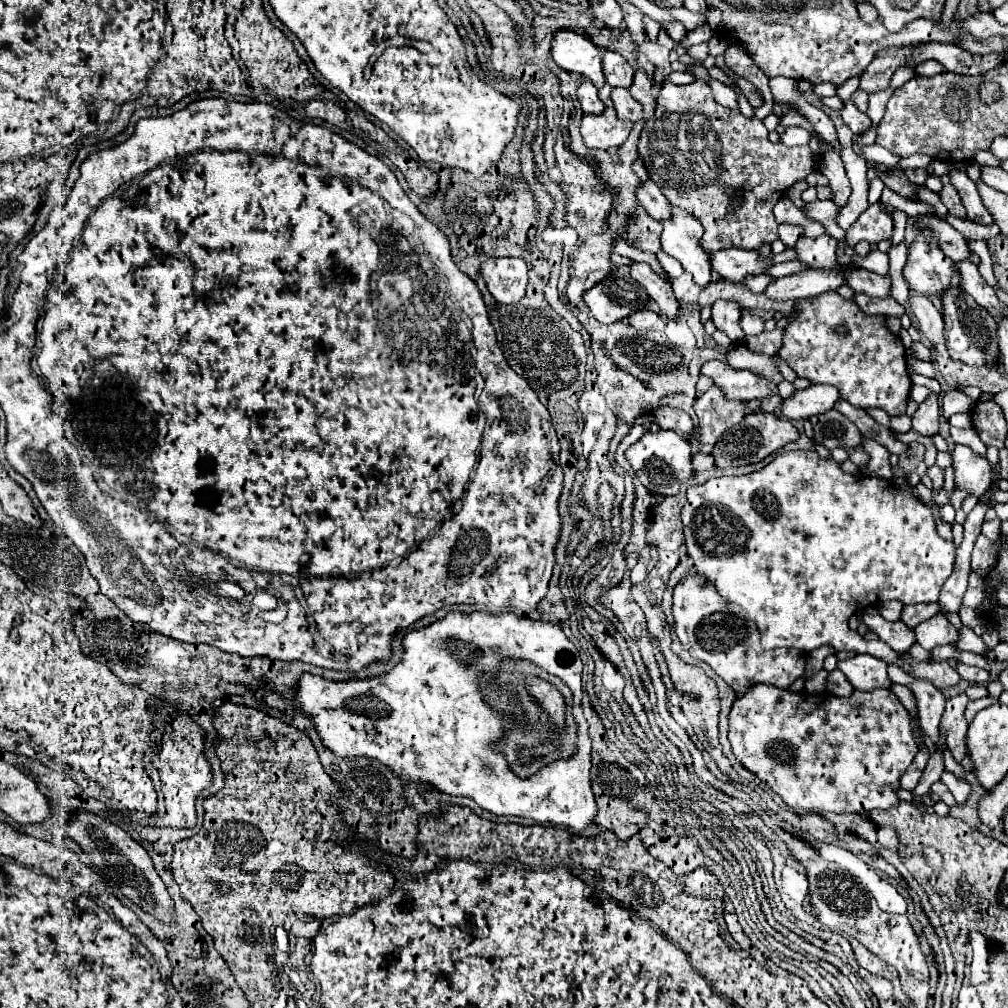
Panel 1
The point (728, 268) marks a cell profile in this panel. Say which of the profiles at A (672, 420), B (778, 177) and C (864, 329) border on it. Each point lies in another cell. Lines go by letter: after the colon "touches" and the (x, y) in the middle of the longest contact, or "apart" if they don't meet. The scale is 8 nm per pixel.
A: apart
B: touches (734, 247)
C: apart

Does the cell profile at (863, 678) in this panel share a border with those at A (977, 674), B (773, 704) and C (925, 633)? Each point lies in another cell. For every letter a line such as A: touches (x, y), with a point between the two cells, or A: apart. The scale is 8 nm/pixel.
A: apart
B: touches (871, 689)
C: apart

